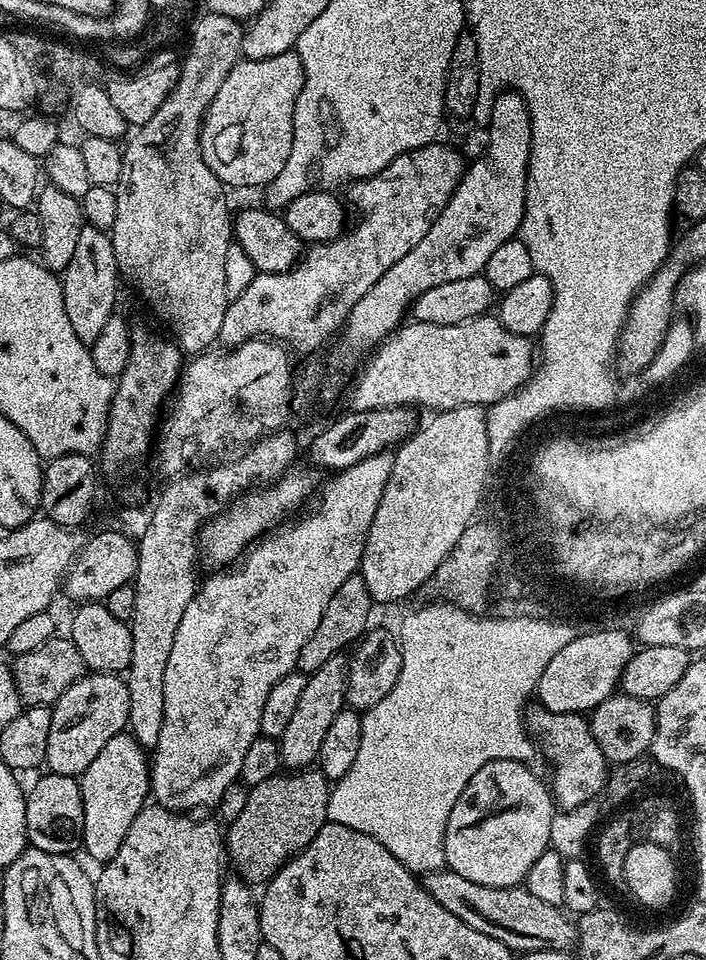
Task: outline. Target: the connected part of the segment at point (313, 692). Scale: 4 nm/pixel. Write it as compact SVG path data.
M343 655L330 658L330 662L318 666L308 676L302 695L298 697L298 706L286 730L278 738L280 745L280 763L288 770L304 770L315 765L320 758L322 741L326 738L326 729L334 722L334 718L346 707L344 694L346 692L346 678L348 677L348 662Z

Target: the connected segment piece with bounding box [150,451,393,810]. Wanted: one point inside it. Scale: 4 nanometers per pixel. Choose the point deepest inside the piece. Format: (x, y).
(239, 636)

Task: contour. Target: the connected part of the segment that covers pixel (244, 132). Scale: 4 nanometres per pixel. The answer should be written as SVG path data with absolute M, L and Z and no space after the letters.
M295 51L286 52L284 54L274 54L272 58L262 58L261 60L241 59L230 70L230 74L226 74L226 82L222 82L218 94L214 94L214 100L210 102L210 106L204 115L204 121L200 127L200 149L202 150L202 158L206 162L206 166L210 166L210 170L214 170L214 174L219 178L220 183L232 188L260 188L271 184L274 178L278 178L278 174L282 174L282 166L286 166L286 158L290 158L290 146L294 142L294 106L298 102L298 94L304 85L304 71L302 70L302 62Z

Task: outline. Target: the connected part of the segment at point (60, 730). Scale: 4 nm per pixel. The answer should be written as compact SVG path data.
M90 672L72 683L63 691L53 705L51 705L51 722L49 741L46 742L45 767L63 776L79 777L87 766L94 762L94 757L109 742L110 738L122 732L129 718L129 688L127 681L117 673Z

